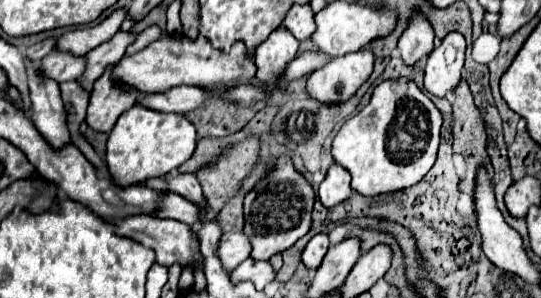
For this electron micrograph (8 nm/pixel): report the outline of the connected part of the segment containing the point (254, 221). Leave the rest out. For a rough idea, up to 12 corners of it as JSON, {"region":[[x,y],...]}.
{"region":[[290,155],[244,197],[252,259],[310,231],[312,185]]}

